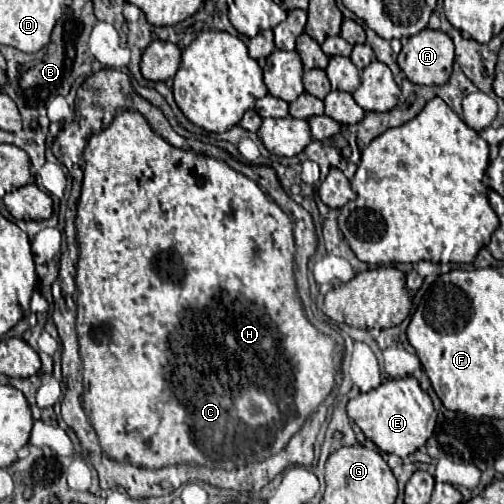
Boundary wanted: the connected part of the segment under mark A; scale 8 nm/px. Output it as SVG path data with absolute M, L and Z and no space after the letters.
M424 28L420 34L408 38L402 46L402 52L398 54L398 66L412 84L426 84L426 86L446 84L452 74L452 64L454 64L452 40L444 32L430 28Z

